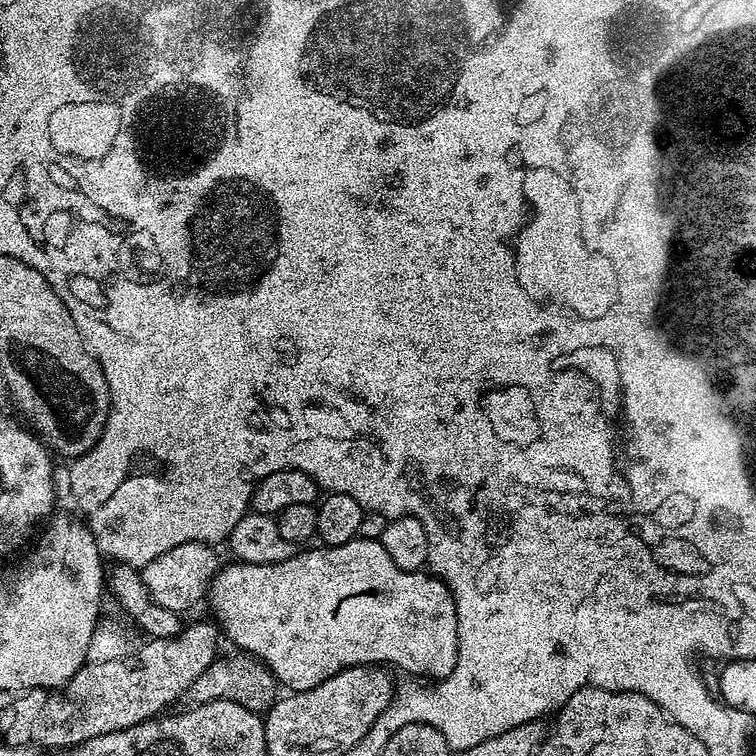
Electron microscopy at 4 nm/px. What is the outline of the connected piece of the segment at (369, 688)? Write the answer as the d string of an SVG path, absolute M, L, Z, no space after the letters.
M361 666L359 668L343 668L338 674L334 674L330 678L326 678L319 684L318 686L314 686L310 690L306 690L305 692L292 692L288 694L288 697L277 699L276 703L272 705L271 708L268 709L266 715L263 717L264 721L264 737L266 738L266 750L276 750L276 746L278 744L284 744L284 734L292 734L294 730L314 730L312 734L318 734L318 736L326 736L326 738L336 738L336 736L342 736L344 740L353 740L354 743L360 741L364 735L370 730L370 726L376 719L378 718L378 714L382 714L382 710L385 706L388 705L388 701L390 697L393 695L394 688L393 685L388 685L386 681L383 680L382 677L379 676L379 671L369 670L367 667Z

